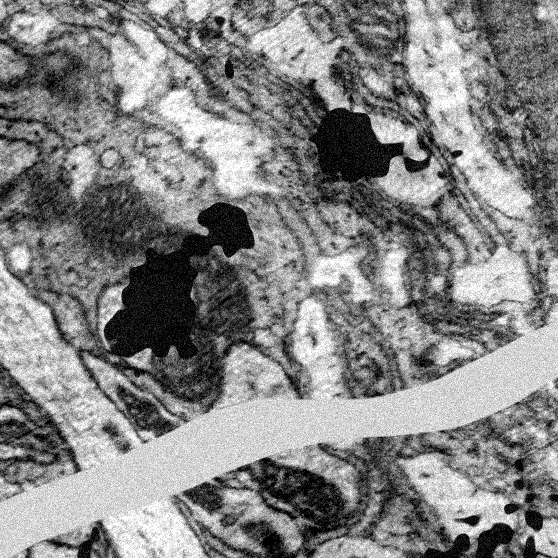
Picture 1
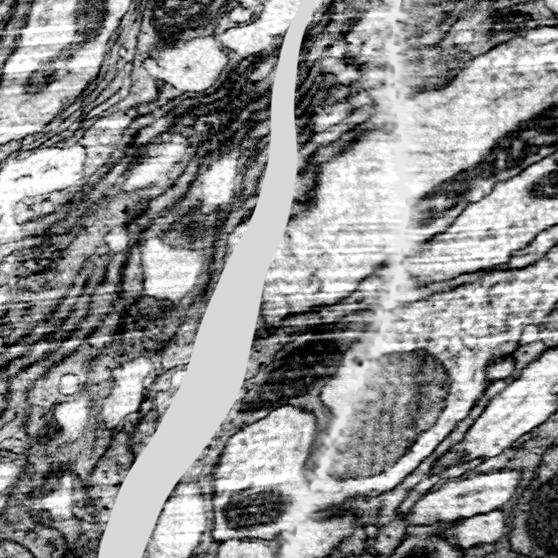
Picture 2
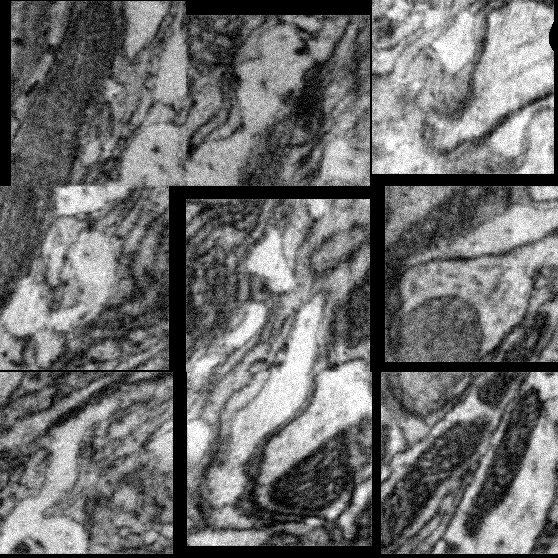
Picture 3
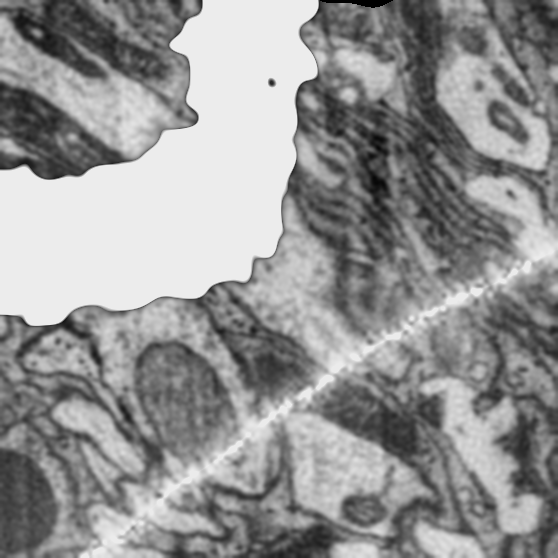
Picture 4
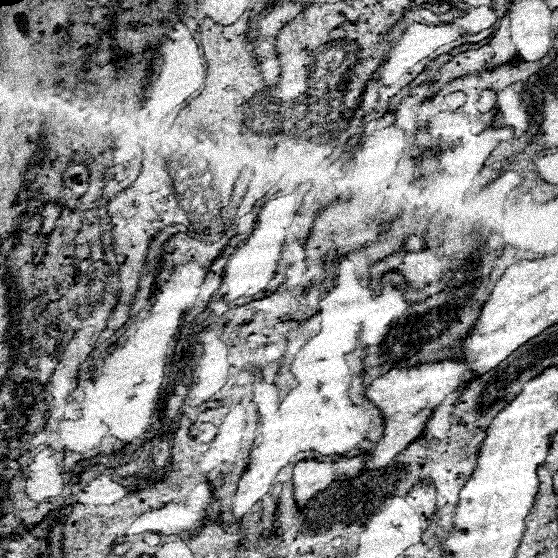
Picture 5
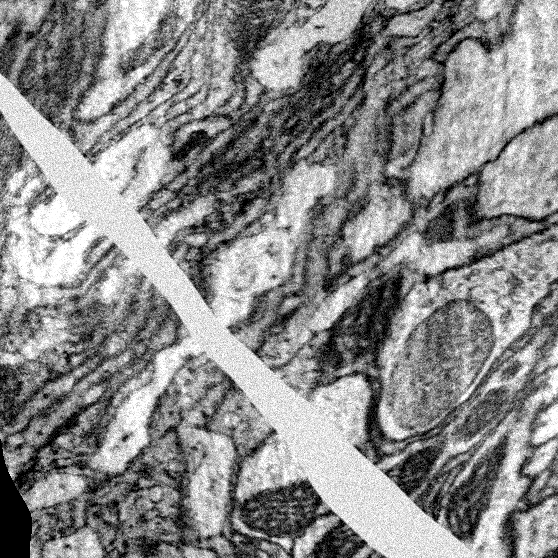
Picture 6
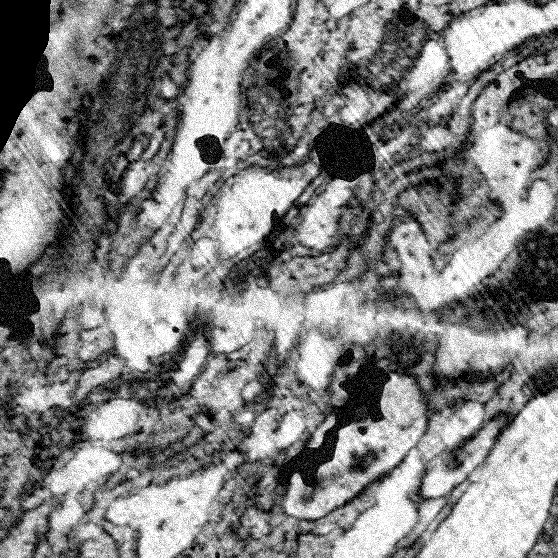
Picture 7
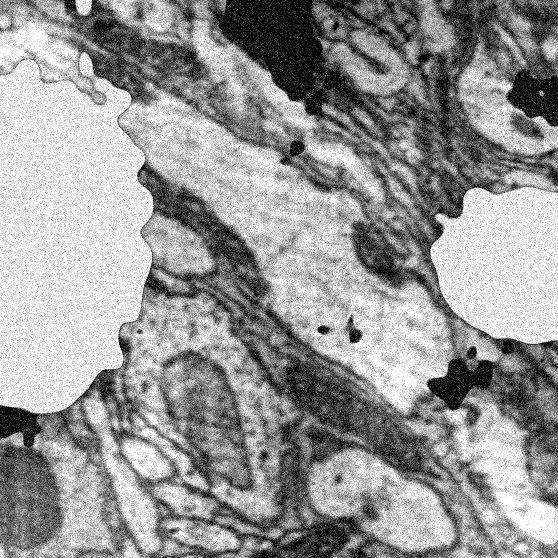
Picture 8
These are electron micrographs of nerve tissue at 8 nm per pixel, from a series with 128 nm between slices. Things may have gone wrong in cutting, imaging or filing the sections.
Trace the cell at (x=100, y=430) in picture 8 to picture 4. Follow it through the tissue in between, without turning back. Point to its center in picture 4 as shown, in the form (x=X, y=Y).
(x=106, y=474)

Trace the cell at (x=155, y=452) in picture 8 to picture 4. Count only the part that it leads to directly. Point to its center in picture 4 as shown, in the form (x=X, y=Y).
(x=73, y=413)

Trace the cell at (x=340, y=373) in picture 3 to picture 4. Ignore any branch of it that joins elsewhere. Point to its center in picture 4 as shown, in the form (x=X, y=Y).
(x=355, y=482)

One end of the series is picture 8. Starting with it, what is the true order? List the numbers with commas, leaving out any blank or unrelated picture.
8, 4, 2, 6, 3, 1, 7, 5

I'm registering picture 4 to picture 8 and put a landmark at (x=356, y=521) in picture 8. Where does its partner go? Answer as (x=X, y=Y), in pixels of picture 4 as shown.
(x=365, y=515)

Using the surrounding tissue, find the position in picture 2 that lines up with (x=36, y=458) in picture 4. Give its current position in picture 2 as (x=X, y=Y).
(x=537, y=470)

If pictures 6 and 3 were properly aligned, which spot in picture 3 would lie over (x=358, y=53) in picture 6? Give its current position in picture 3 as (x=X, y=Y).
(x=336, y=73)

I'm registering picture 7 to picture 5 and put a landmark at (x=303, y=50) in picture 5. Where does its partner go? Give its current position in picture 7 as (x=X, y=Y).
(x=392, y=18)

